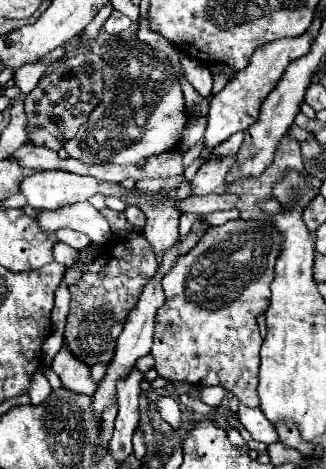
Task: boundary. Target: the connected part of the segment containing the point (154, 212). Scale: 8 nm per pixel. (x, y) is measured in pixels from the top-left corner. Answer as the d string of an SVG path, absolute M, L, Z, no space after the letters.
M138 203L146 215L146 227L144 237L150 241L152 251L156 255L164 255L178 239L178 217L180 211L172 207L172 203L166 203L164 207L152 207L150 203Z

